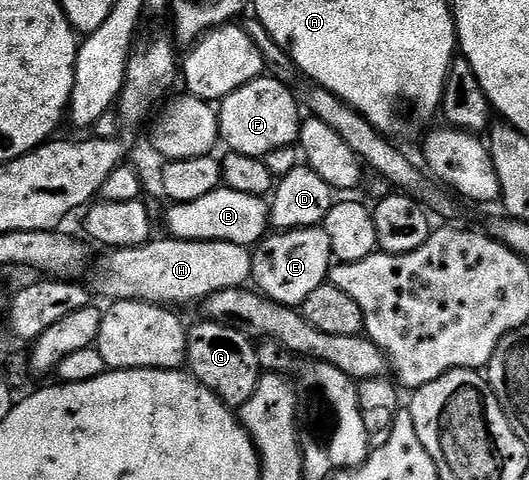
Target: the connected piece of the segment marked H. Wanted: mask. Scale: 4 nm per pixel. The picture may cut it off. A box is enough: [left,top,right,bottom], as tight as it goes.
[93,236,253,308]

